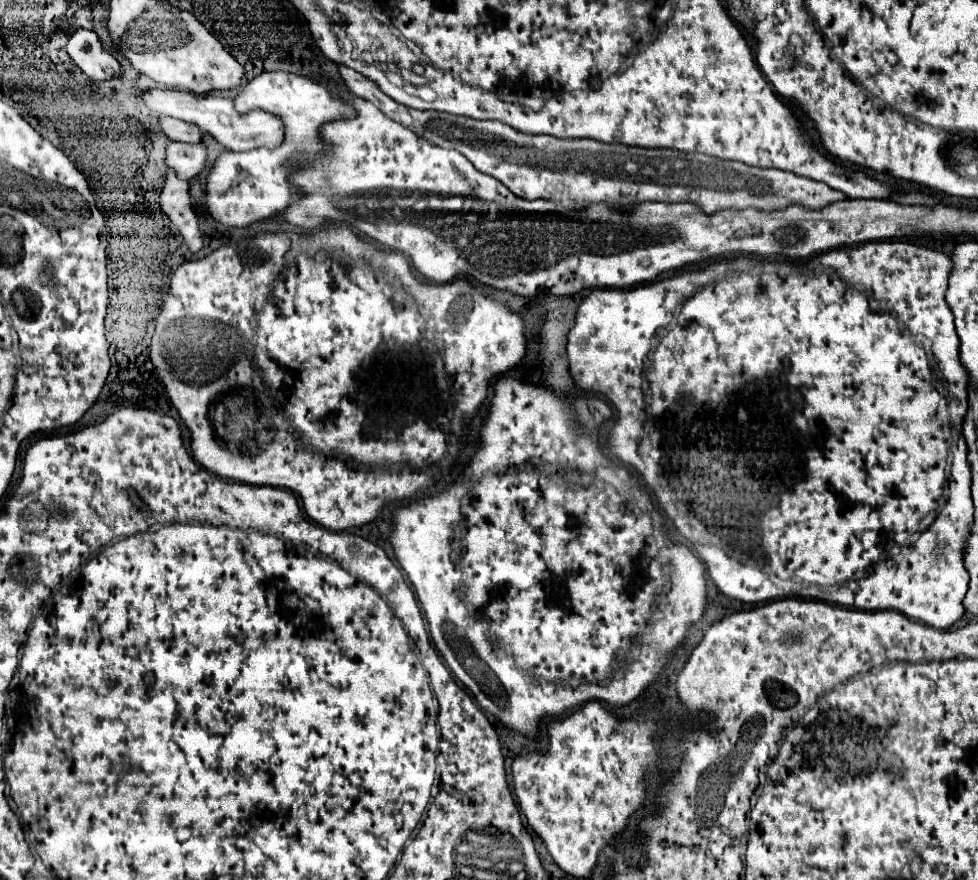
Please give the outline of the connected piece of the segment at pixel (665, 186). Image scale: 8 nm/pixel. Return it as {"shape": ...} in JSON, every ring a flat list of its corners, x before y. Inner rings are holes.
{"shape":[[339,66,339,72,349,90,375,104,391,120,411,128,417,136,461,152,479,172,489,174,503,182,513,194,535,200,551,198,569,206,571,210,583,210,585,202,609,202,613,206,627,206,643,200,653,202,697,202,703,212,713,214,725,208,757,208,775,210,791,202,801,202,809,208,821,208,825,204,845,200,843,192,829,188,823,182,797,176,785,170,755,168,743,162,727,162,721,158,701,154,681,154,675,150,647,150,627,148,623,144,599,144,597,140,555,140,555,136,523,136,507,124,477,122,467,116,453,116,435,110,409,110,403,104,391,100,369,78,355,70]]}

